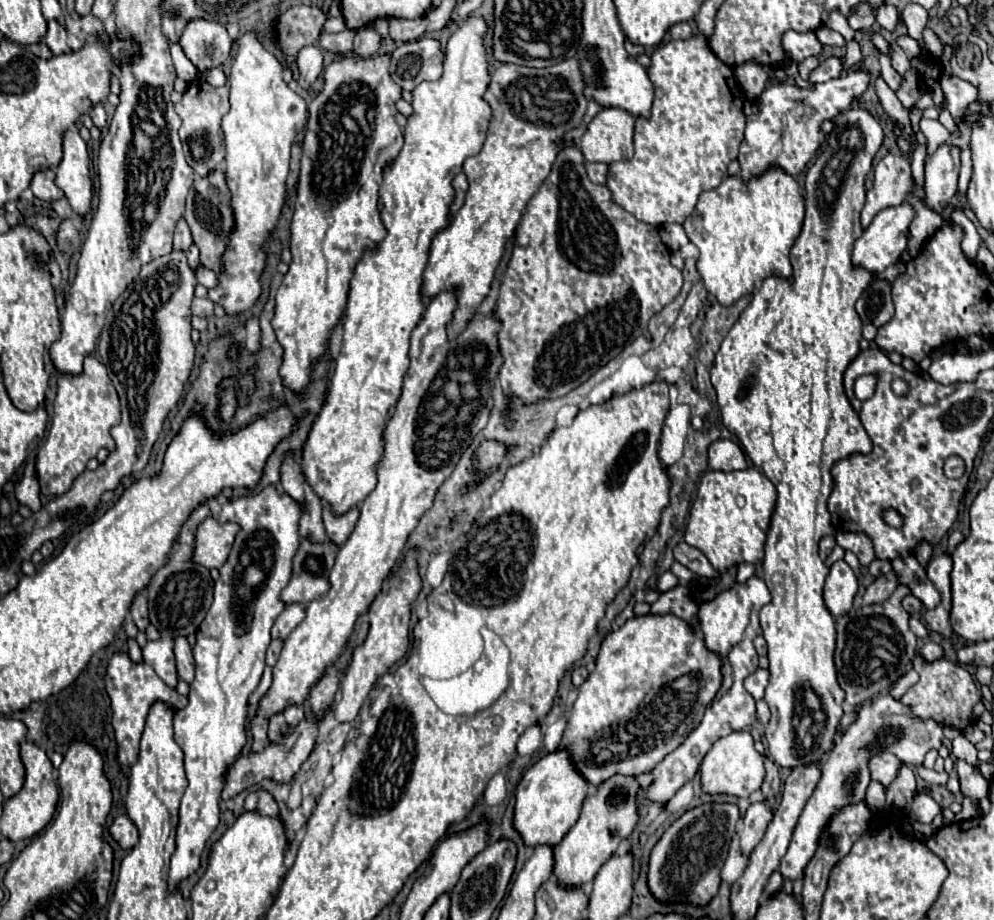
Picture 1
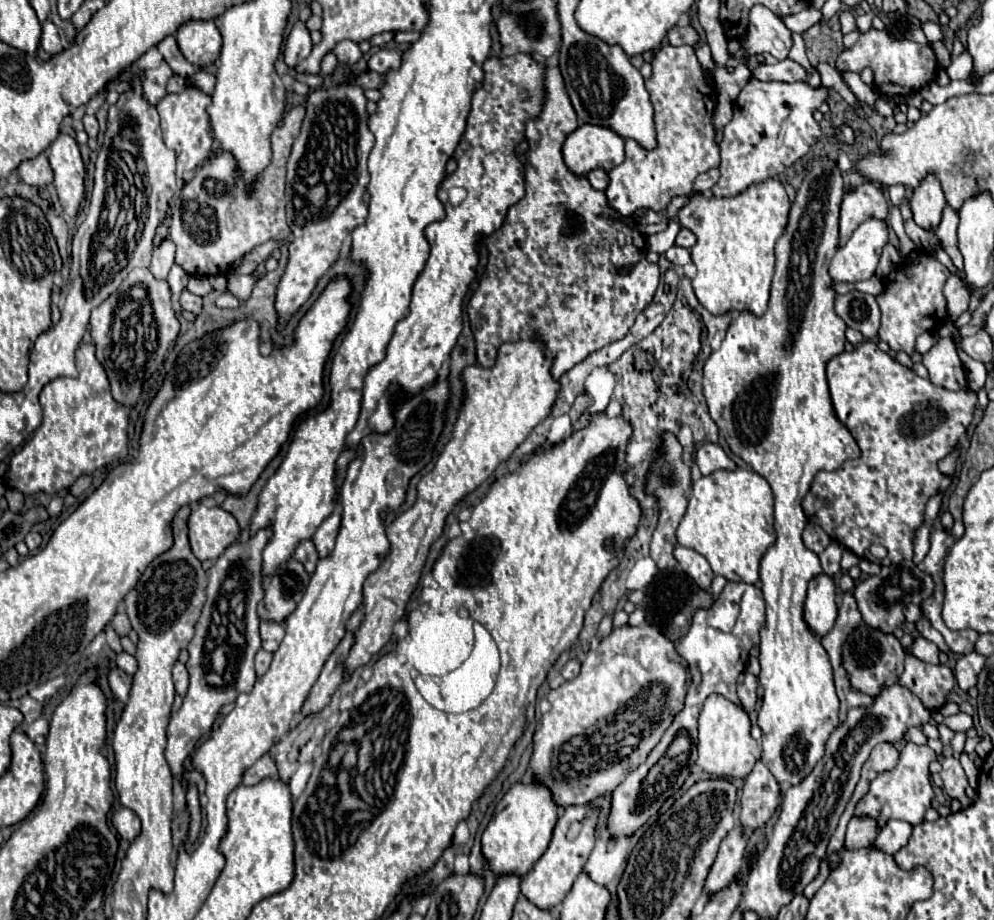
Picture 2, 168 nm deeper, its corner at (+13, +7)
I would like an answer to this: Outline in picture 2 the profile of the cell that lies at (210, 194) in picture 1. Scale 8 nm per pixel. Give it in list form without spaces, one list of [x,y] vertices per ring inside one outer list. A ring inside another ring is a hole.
[[[293,107],[271,135],[273,161],[261,173],[253,187],[253,195],[245,195],[245,185],[237,173],[231,153],[215,149],[213,157],[199,165],[191,179],[181,185],[173,201],[173,217],[169,225],[169,237],[177,243],[175,263],[189,275],[223,275],[231,263],[249,253],[255,245],[265,241],[283,241],[291,237],[291,229],[285,221],[285,165],[291,153],[291,145],[297,139],[305,107]]]

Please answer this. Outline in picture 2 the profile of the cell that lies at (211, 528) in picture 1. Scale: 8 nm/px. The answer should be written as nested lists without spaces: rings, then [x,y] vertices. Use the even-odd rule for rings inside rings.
[[[195,507],[189,515],[189,543],[199,561],[217,559],[239,535],[235,517],[221,507]]]

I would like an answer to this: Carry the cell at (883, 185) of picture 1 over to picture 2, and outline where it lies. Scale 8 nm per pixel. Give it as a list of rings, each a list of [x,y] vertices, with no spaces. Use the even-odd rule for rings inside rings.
[[[863,183],[843,197],[841,205],[841,245],[851,237],[851,233],[861,225],[861,221],[869,217],[887,217],[887,199],[883,197],[881,189]]]

